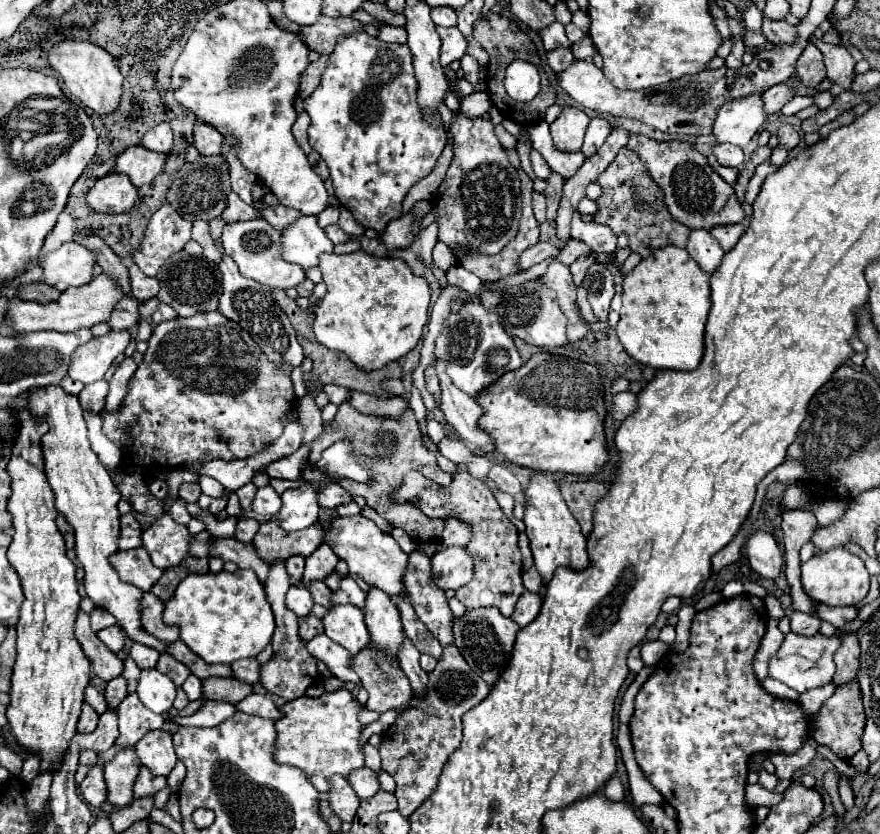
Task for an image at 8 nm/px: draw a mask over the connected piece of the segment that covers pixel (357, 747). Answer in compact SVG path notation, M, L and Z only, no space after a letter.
M337 690L337 692L323 692L319 698L309 698L309 696L301 696L297 700L291 700L287 704L281 706L283 710L283 718L275 722L275 728L279 732L277 736L277 754L275 754L275 762L279 764L289 764L295 768L301 768L309 780L313 780L315 786L319 786L317 790L321 794L327 794L327 790L331 788L331 782L327 778L331 778L333 774L343 774L349 776L353 770L363 768L363 744L359 742L363 726L359 722L359 712L365 706L359 704L357 698L353 698L351 692L347 690Z

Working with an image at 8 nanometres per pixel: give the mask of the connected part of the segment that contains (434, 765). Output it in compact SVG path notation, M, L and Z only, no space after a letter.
M447 646L443 652L443 660L439 660L437 668L429 674L427 698L411 700L409 710L399 714L395 724L383 734L383 744L379 748L383 770L397 782L397 810L405 818L409 818L427 800L427 796L433 794L439 772L443 772L443 766L447 764L447 756L451 756L461 744L463 714L483 702L491 690L489 684L485 684L483 678L469 668L455 646Z

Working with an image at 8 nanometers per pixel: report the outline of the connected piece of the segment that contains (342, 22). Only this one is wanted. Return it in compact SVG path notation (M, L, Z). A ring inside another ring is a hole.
M321 16L315 24L303 26L299 36L311 50L329 56L341 36L351 36L357 32L365 32L365 26L355 18Z

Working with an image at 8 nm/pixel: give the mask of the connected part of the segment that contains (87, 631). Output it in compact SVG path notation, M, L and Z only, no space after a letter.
M79 612L77 624L75 624L75 636L79 640L79 644L83 646L95 674L109 682L111 678L119 676L123 672L123 662L117 654L111 654L111 650L107 650L107 646L103 646L103 642L99 642L97 634L91 630L89 624L89 614Z

